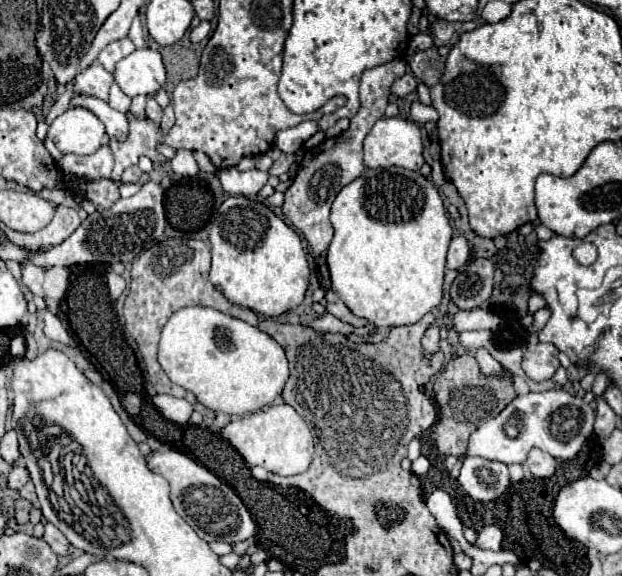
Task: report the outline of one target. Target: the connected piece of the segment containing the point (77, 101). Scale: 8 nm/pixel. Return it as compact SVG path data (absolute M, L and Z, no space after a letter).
M74 95L70 99L70 107L84 107L88 111L92 111L106 127L106 133L110 137L124 137L128 135L128 121L126 115L120 111L114 111L106 101L98 99L98 97L90 97L90 95Z

